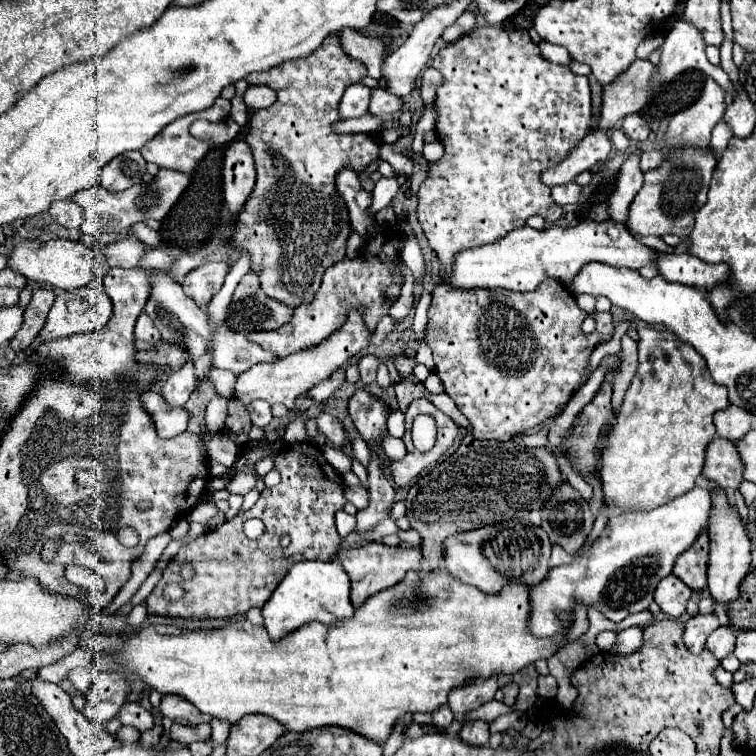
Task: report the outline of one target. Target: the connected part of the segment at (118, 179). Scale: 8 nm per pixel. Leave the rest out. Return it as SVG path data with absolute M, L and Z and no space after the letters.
M128 151L120 157L114 157L100 175L100 183L104 187L112 187L112 191L126 191L132 185L142 183L146 175L146 161L140 151Z

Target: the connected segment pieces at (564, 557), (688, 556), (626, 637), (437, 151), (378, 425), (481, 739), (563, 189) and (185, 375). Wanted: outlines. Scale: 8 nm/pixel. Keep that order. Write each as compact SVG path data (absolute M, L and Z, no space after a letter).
M560 545L552 547L552 561L550 561L550 569L552 567L560 567L560 565L568 565L572 563L572 555L568 555Z
M700 533L696 543L684 551L674 565L674 575L682 579L692 591L702 591L706 587L706 569L708 569L708 533Z
M628 627L628 629L618 633L618 641L612 647L612 653L616 653L616 655L630 655L630 653L642 649L642 645L644 645L642 629L640 627Z
M432 141L424 145L424 157L428 157L428 161L436 161L442 157L442 145L440 141Z
M356 389L348 401L350 419L354 421L362 439L372 447L380 445L380 439L388 433L386 431L388 407L384 401L382 405L376 405L376 399L378 397L370 395L366 389Z
M468 721L462 725L462 731L458 733L460 741L468 741L470 745L486 745L488 743L488 723L484 721Z
M572 181L572 183L566 183L566 185L552 187L552 201L554 201L556 205L576 203L578 197L580 197L580 185L576 185L574 181Z
M192 361L182 365L178 371L170 373L158 387L160 395L174 407L184 407L194 389L196 389L196 375Z

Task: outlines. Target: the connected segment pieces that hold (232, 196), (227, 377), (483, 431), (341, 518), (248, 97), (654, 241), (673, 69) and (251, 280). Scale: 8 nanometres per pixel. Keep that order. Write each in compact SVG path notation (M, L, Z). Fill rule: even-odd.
M234 140L224 153L224 169L222 169L222 183L224 183L224 199L228 213L236 215L248 195L254 189L256 171L252 149L245 140Z
M210 369L208 371L208 379L214 383L216 391L226 397L226 399L232 399L234 397L234 385L236 385L236 375L234 373L228 373L224 369Z
M546 279L532 293L500 291L498 299L492 299L492 293L494 291L488 289L454 289L448 283L436 285L432 293L432 305L428 309L428 327L424 339L432 349L436 373L442 379L444 391L454 399L456 407L474 427L472 435L480 441L510 441L514 435L524 433L562 413L586 377L590 353L598 345L612 339L614 323L610 313L596 311L596 331L584 335L580 325L586 319L586 313L576 305L572 293L564 289L560 281L552 279Z
M338 511L336 513L336 527L338 527L340 537L346 537L348 533L352 533L356 529L356 517L348 515L346 511Z
M252 85L252 87L248 87L248 91L244 95L244 103L250 109L264 109L264 107L270 107L274 101L276 101L276 91L268 89L268 87Z
M633 234L633 236L642 244L659 252L667 252L669 250L669 252L672 253L675 249L674 247L668 246L660 237L640 236L635 234Z
M678 19L674 29L668 33L668 37L662 45L662 55L656 65L652 83L654 85L670 83L676 75L680 75L688 69L698 69L704 75L714 77L718 81L718 85L728 89L728 93L734 93L734 87L732 87L732 81L728 79L728 75L706 59L702 33L696 27L692 27L690 23Z
M246 273L246 275L240 279L240 283L238 283L236 291L234 291L232 303L238 303L238 301L242 301L244 297L250 297L250 295L254 295L258 289L260 289L258 275L256 275L256 273Z

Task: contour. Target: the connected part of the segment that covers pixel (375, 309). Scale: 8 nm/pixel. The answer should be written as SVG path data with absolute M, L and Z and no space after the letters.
M380 229L376 237L368 239L364 251L358 257L342 259L336 265L326 269L326 273L322 277L322 285L320 285L318 293L314 295L314 301L296 307L296 313L288 325L274 329L274 331L246 333L246 337L250 341L256 341L256 345L260 345L262 349L276 353L276 357L286 357L290 353L308 349L308 347L320 343L322 339L326 339L328 335L332 335L346 321L344 317L348 315L350 309L360 311L364 315L366 325L374 331L378 319L382 315L388 315L388 309L392 305L390 301L386 301L382 297L382 291L392 283L402 283L402 279L398 275L390 275L390 267L400 257L400 249L402 249L400 237L396 237L394 233L384 233Z

